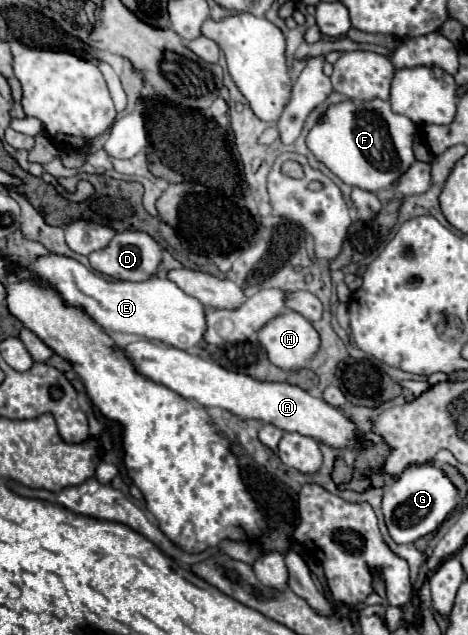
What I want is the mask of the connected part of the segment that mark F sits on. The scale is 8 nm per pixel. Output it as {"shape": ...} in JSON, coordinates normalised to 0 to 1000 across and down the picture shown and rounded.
{"shape":[[[739,157],[701,170],[684,195],[675,195],[654,224],[671,246],[692,255],[735,290],[782,302],[842,299],[850,280],[880,261],[885,249],[885,192],[842,180],[833,161],[821,157]]]}

